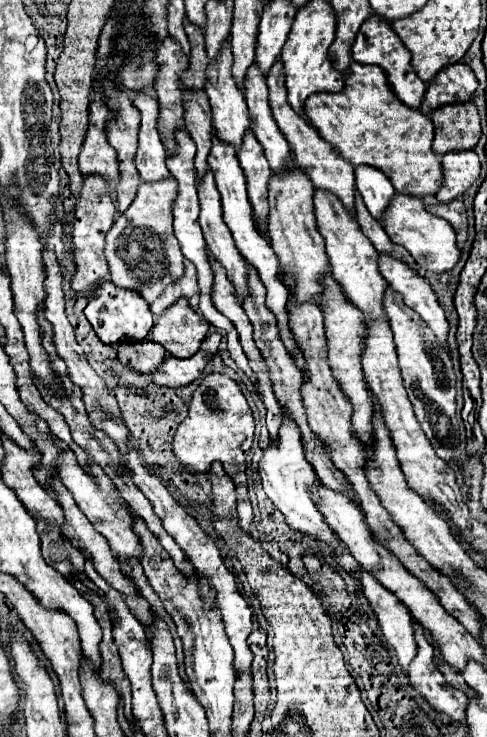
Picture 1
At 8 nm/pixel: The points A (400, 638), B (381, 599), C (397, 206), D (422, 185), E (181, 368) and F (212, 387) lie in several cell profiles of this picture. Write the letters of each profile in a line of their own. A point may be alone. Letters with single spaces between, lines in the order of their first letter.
A B
C
D
E
F

